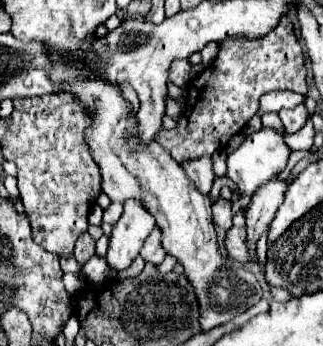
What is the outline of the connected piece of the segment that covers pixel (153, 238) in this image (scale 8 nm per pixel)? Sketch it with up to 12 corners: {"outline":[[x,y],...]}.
{"outline":[[160,228],[146,238],[140,256],[160,264],[168,252],[160,244]]}

